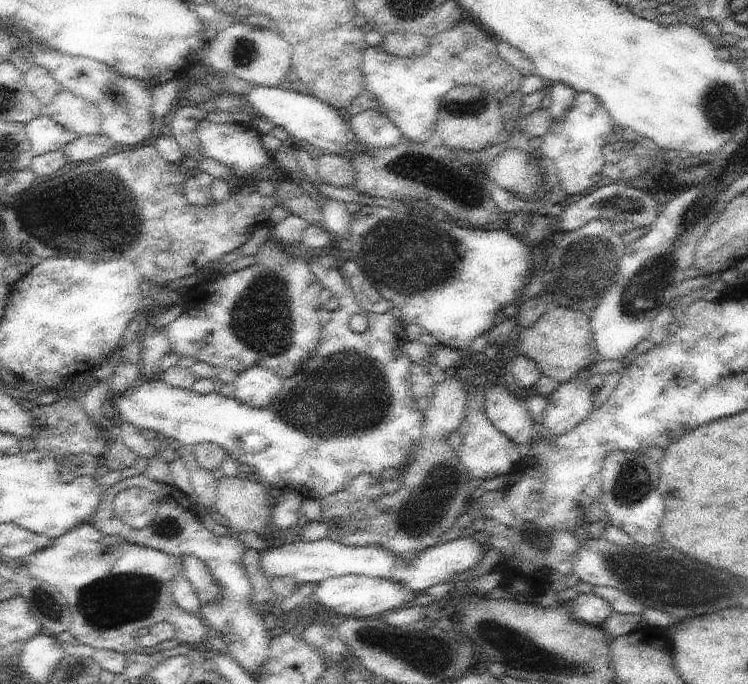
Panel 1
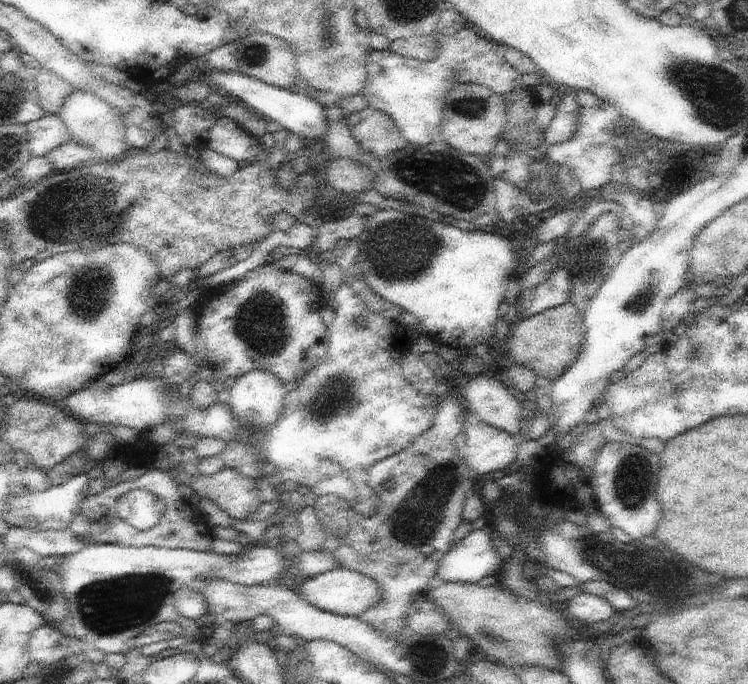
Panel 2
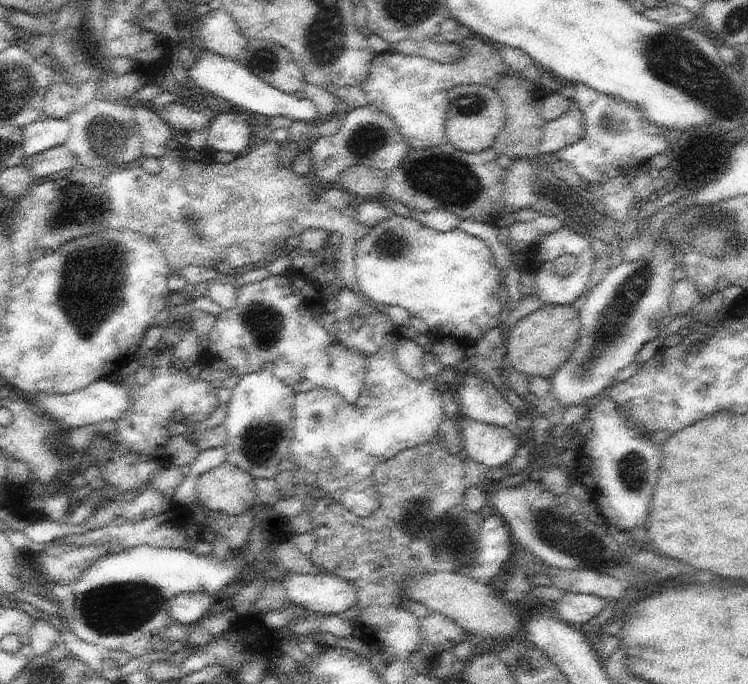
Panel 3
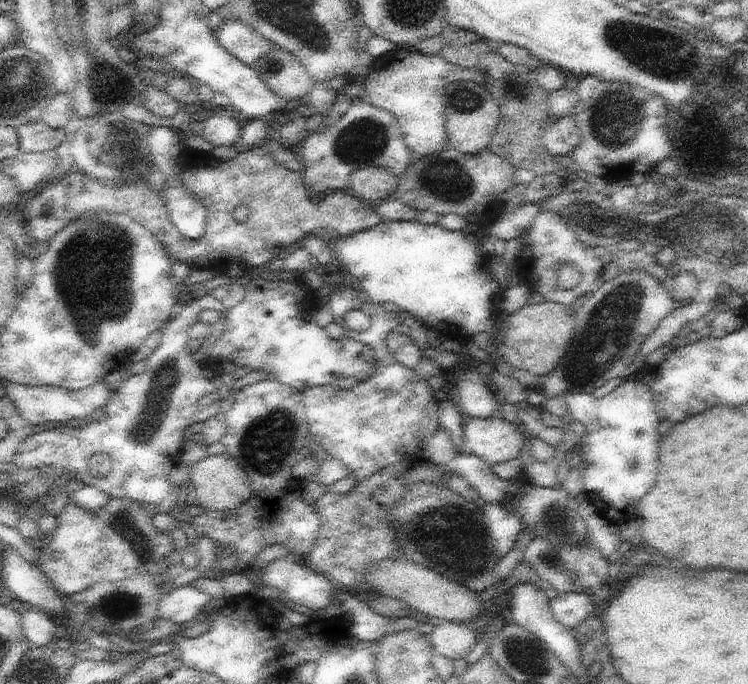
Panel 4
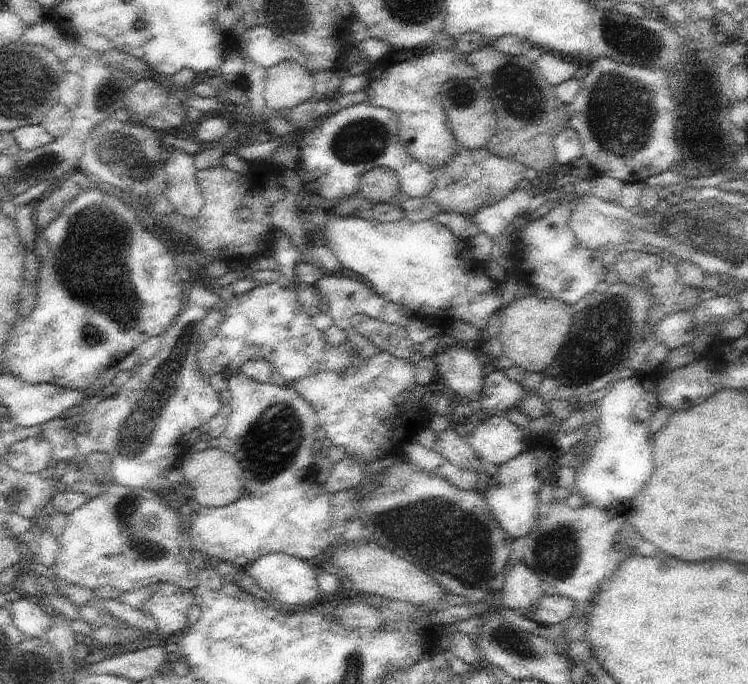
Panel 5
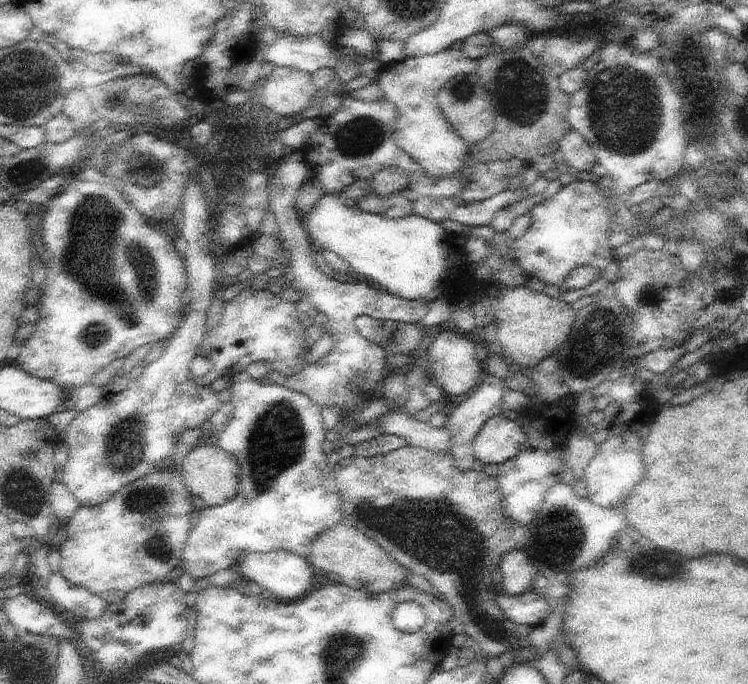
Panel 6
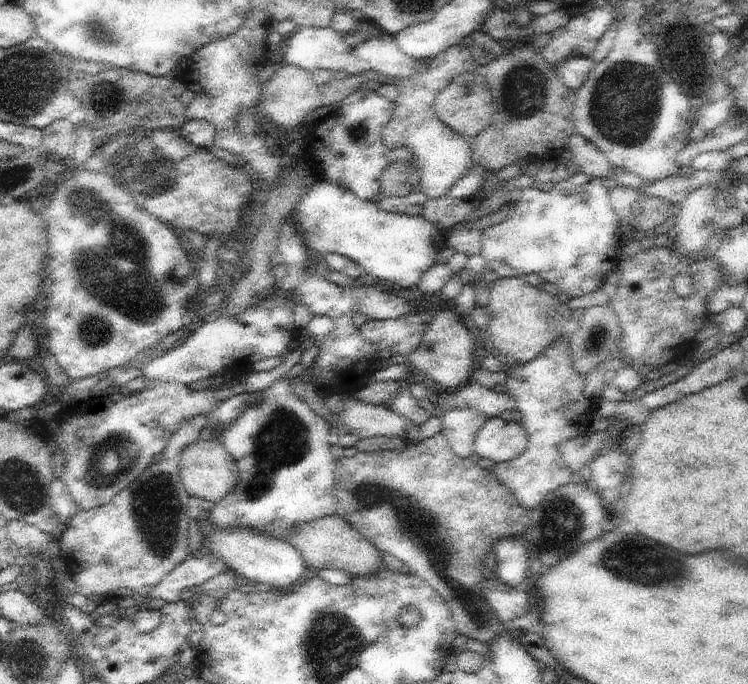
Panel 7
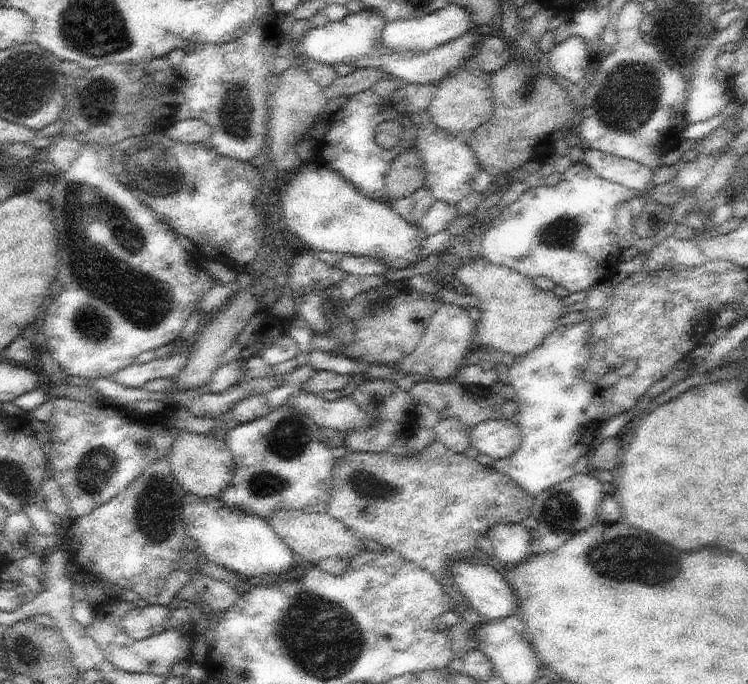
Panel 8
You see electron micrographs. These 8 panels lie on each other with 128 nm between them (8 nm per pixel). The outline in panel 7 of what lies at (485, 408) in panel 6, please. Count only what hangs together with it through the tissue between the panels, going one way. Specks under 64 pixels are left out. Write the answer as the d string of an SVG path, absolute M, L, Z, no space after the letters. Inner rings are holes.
M475 408L449 409L441 417L441 432L454 454L465 459L475 452L478 431L487 420Z

